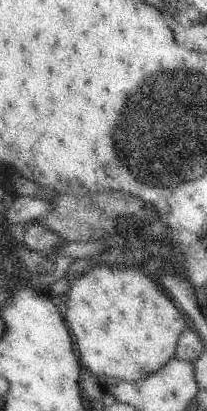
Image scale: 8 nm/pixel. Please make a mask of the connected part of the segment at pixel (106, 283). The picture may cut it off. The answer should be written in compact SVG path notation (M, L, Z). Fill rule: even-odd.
M97 265L72 282L68 293L68 321L79 342L80 358L99 379L117 377L125 381L139 381L159 371L177 354L177 339L183 333L185 317L165 297L148 273L133 269L119 270L113 265Z

